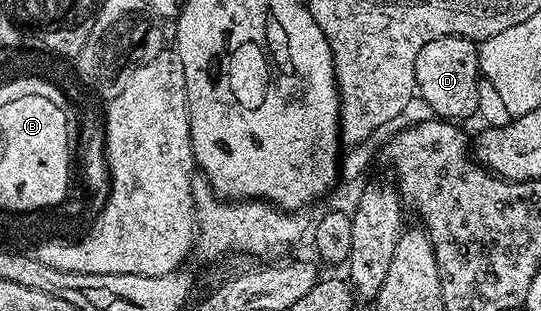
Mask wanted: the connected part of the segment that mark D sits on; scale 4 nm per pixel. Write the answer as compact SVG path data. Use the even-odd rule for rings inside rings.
M456 35L449 37L437 37L437 41L429 41L421 53L417 53L417 65L415 66L415 90L418 98L424 99L432 107L438 118L448 121L463 121L477 112L477 97L479 96L479 85L481 72L479 69L479 48L472 40L462 39Z

